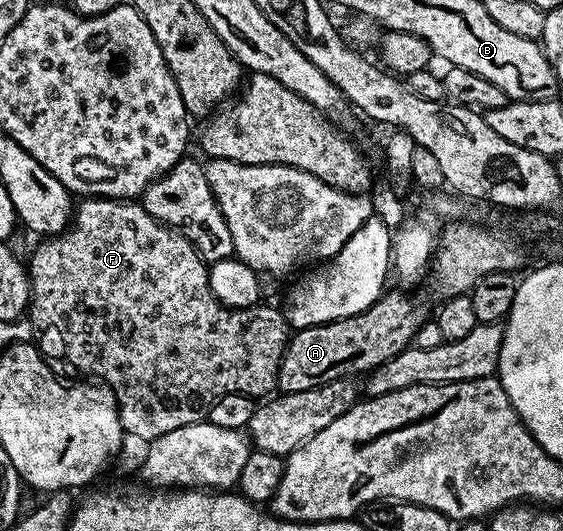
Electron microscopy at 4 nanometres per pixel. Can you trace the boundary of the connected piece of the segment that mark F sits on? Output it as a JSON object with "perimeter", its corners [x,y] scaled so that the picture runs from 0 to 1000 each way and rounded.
{"perimeter":[[[158,371],[144,377],[133,388],[131,399],[124,411],[124,427],[115,431],[112,439],[103,439],[87,444],[64,471],[57,476],[57,486],[48,486],[46,505],[50,508],[50,527],[57,531],[57,565],[53,569],[53,603],[57,606],[59,621],[71,623],[71,620],[107,620],[107,642],[114,648],[114,665],[121,670],[121,680],[135,695],[151,695],[156,702],[172,702],[179,710],[183,723],[197,733],[202,746],[206,746],[206,772],[213,778],[213,795],[220,806],[222,817],[229,825],[243,823],[250,834],[261,834],[281,827],[281,819],[295,819],[295,812],[311,812],[316,804],[330,804],[337,797],[352,797],[364,791],[369,783],[369,765],[384,755],[394,744],[403,740],[437,740],[449,751],[469,751],[478,746],[490,733],[490,708],[494,706],[494,691],[504,674],[504,657],[512,652],[512,637],[515,633],[515,614],[508,603],[506,591],[497,589],[490,582],[481,582],[471,571],[460,571],[440,582],[405,582],[375,552],[373,525],[369,524],[371,501],[355,486],[355,476],[343,465],[339,458],[330,452],[323,441],[314,439],[309,431],[300,431],[298,426],[290,424],[286,416],[275,416],[274,411],[256,394],[254,384],[243,382],[234,375],[201,375],[197,371]]]}

